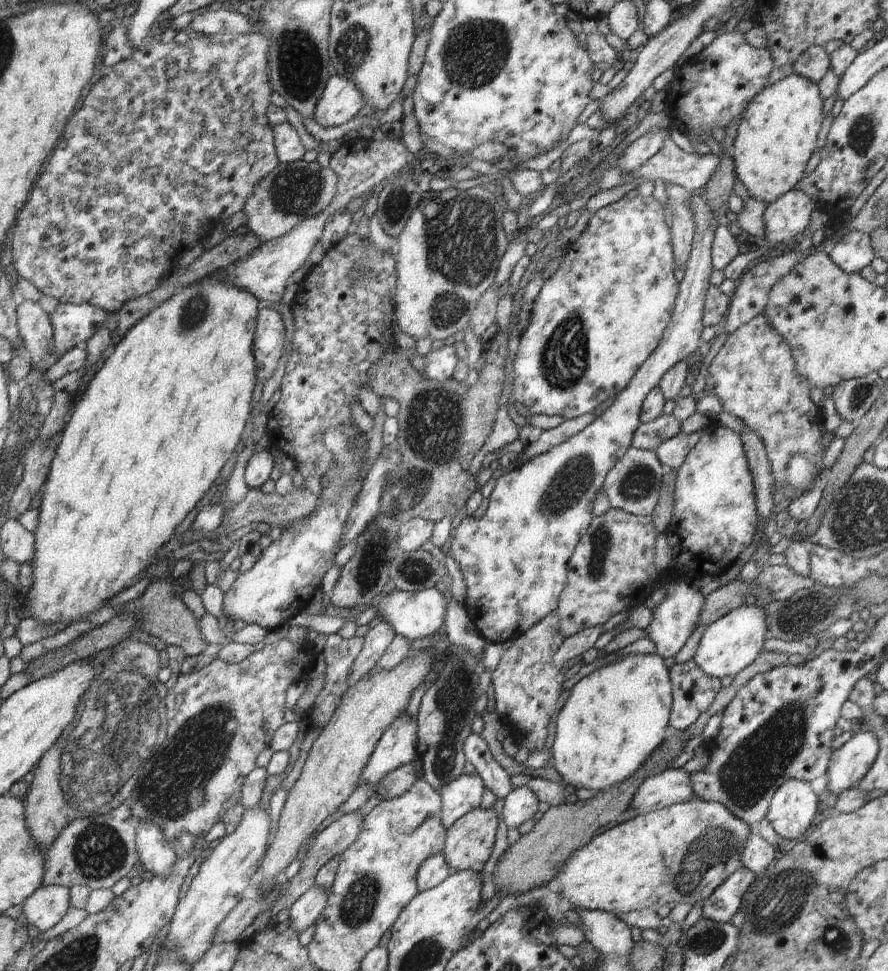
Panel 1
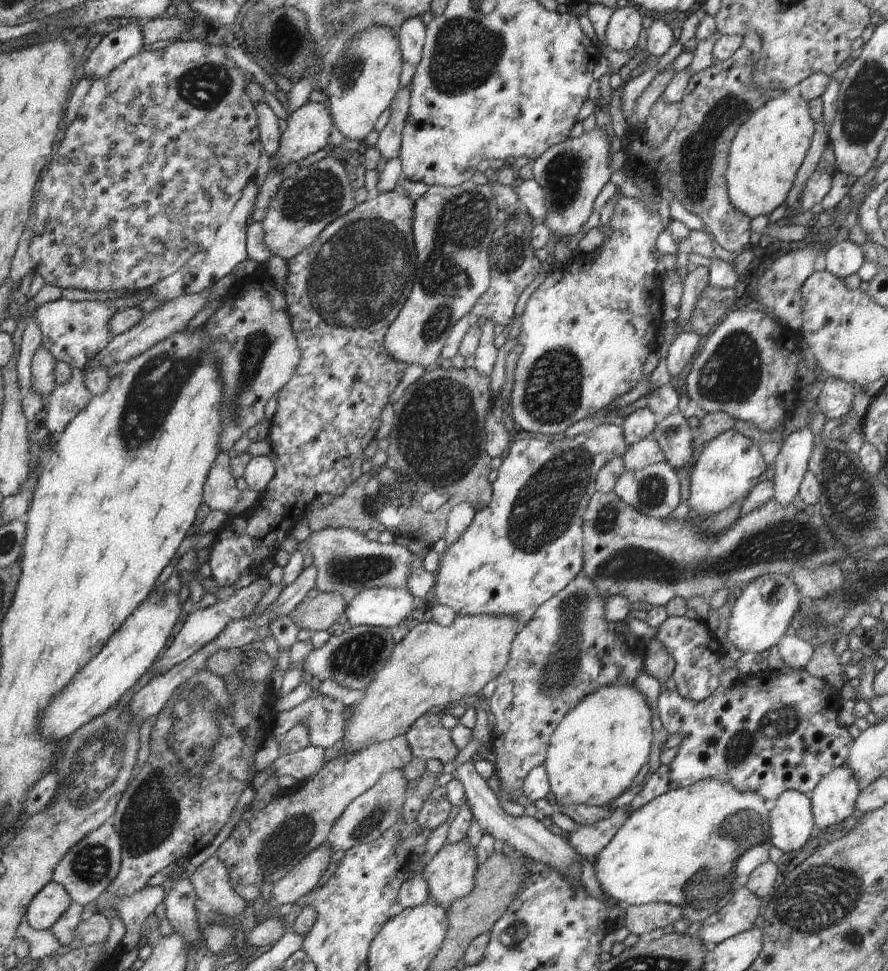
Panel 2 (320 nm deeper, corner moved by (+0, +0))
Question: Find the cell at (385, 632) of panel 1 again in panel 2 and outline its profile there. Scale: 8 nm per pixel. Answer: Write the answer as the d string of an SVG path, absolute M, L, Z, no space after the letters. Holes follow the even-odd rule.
M323 694L312 698L310 695L296 708L276 714L272 735L280 738L304 720L311 736L310 745L324 750L332 748L336 742L342 740L346 723L344 710L346 706L334 698Z

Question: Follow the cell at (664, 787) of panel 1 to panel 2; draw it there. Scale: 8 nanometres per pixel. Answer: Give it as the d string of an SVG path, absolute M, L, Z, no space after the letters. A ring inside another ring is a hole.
M628 805L615 810L610 809L610 816L606 816L604 820L598 820L596 824L581 826L570 833L567 839L568 844L576 848L582 857L592 859L598 852L604 850L610 840L616 836L616 832L624 826L629 816Z

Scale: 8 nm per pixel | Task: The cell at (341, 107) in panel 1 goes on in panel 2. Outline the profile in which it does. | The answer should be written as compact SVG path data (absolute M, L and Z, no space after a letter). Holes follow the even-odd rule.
M314 97L289 116L288 128L282 134L273 168L282 170L290 162L300 162L306 156L330 144L334 120L323 98Z

